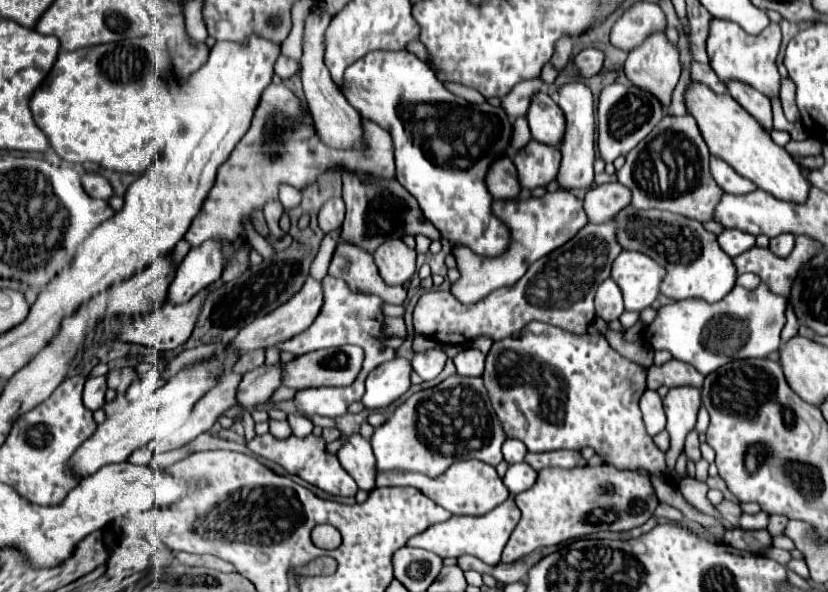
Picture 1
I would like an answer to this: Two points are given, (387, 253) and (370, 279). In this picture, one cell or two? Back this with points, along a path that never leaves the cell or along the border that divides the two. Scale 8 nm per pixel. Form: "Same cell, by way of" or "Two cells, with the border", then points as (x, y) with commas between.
Two cells, with the border (373, 254), (375, 263), (377, 264), (379, 270), (379, 275), (381, 275), (383, 281), (385, 281), (387, 285), (396, 287), (407, 287)

